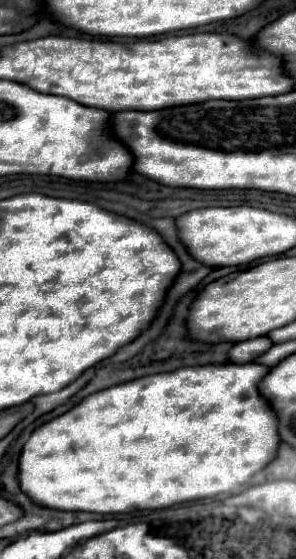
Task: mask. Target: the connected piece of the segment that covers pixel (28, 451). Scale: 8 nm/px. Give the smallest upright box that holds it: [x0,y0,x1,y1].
[20,363,280,513]

